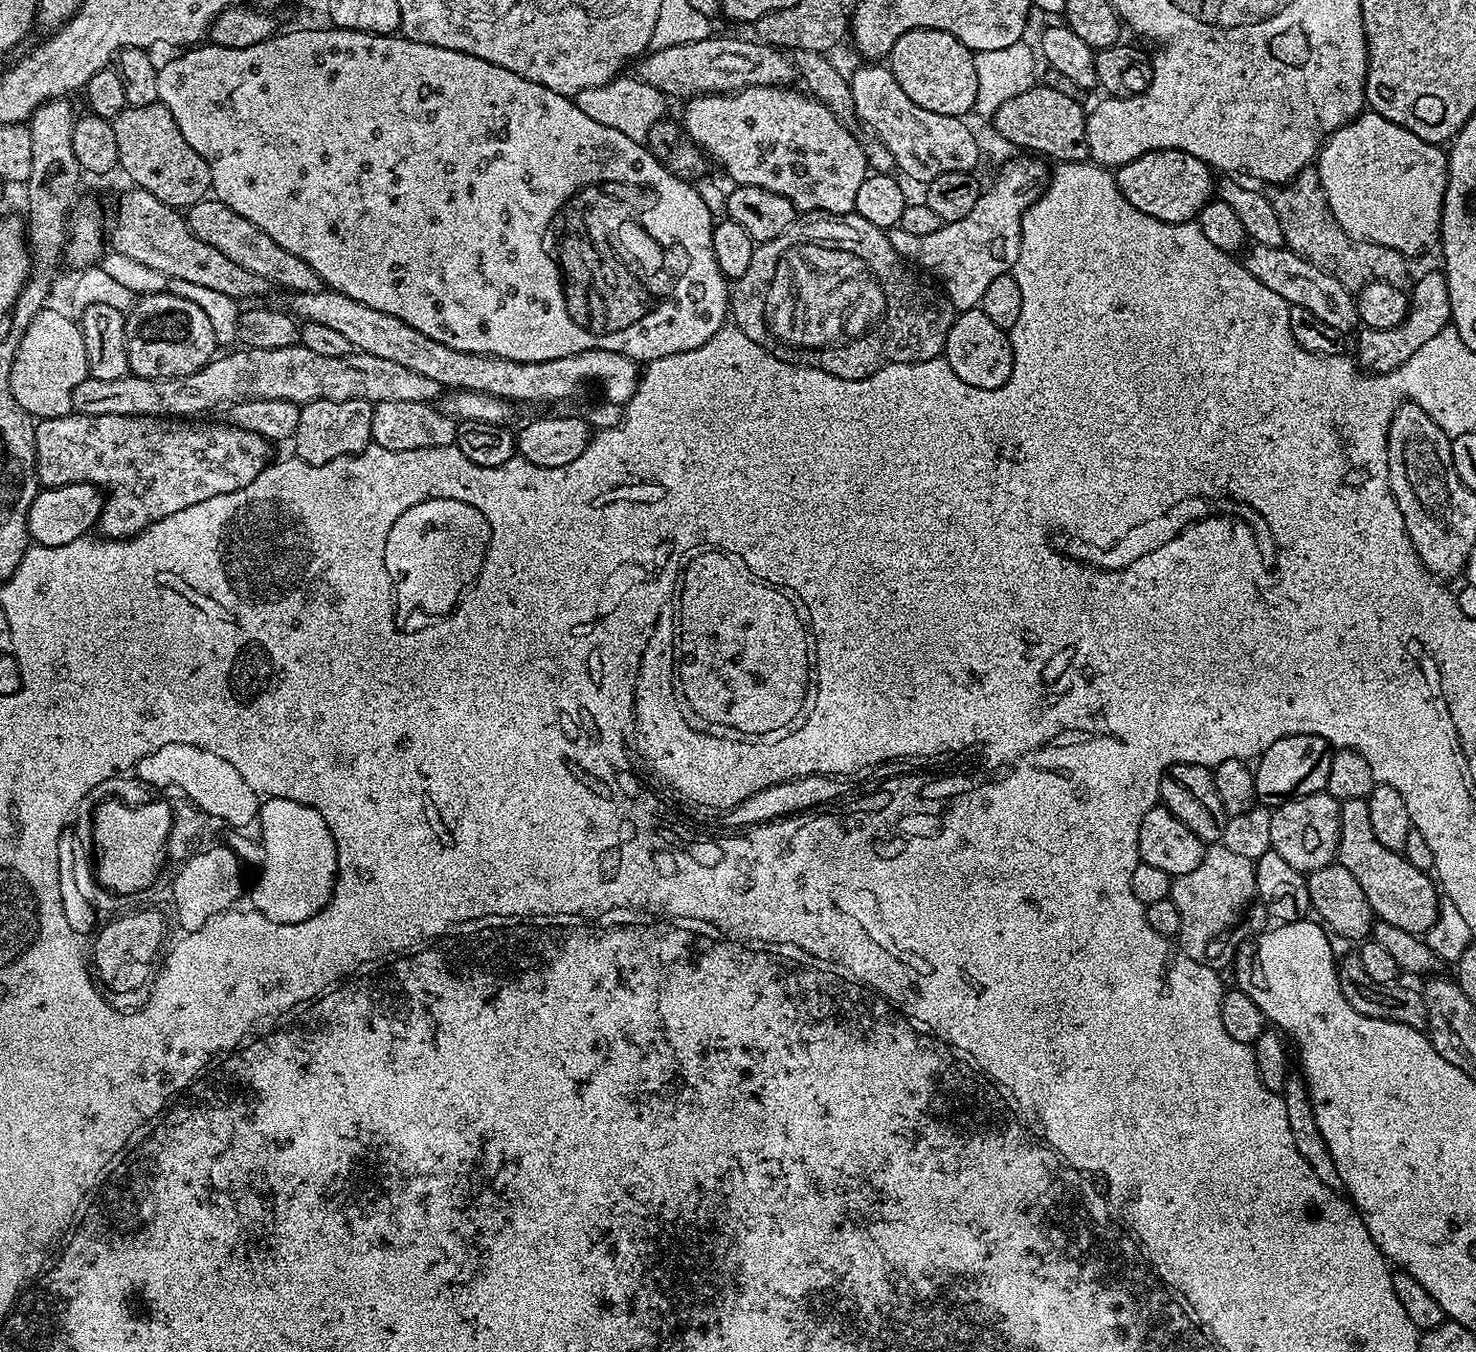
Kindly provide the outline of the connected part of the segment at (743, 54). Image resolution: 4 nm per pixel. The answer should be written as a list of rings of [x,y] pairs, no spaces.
[[[719,34],[698,42],[686,42],[649,51],[639,57],[635,68],[635,75],[641,84],[649,84],[668,98],[727,94],[754,86],[788,86],[798,76],[791,59],[781,49],[771,48],[770,45],[761,44],[752,38],[739,40],[736,36]]]

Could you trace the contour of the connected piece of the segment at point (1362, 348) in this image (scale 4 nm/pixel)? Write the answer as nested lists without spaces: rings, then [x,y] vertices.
[[[1443,271],[1424,272],[1411,285],[1410,299],[1408,301],[1408,313],[1406,318],[1398,328],[1387,328],[1378,330],[1377,328],[1359,329],[1356,340],[1356,356],[1354,360],[1363,371],[1369,374],[1379,374],[1381,372],[1393,372],[1395,368],[1400,368],[1414,354],[1414,350],[1419,350],[1421,346],[1426,346],[1438,330],[1449,327],[1452,319],[1450,310],[1450,298],[1448,297],[1448,287]]]

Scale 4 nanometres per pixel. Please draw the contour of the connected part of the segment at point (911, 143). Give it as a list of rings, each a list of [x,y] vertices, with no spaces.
[[[868,62],[863,66],[865,68],[850,76],[856,115],[861,124],[871,129],[886,152],[888,148],[897,166],[910,179],[927,182],[950,170],[970,172],[977,167],[975,164],[982,160],[980,142],[977,133],[971,132],[961,117],[934,114],[910,102],[902,86],[898,86],[892,69],[883,63]]]

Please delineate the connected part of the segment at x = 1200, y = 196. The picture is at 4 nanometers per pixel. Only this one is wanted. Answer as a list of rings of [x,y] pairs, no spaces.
[[[1173,148],[1142,154],[1142,158],[1134,158],[1134,162],[1126,162],[1115,169],[1114,175],[1118,190],[1126,202],[1130,202],[1130,206],[1142,210],[1142,214],[1150,214],[1150,218],[1171,224],[1195,221],[1202,206],[1206,206],[1214,196],[1213,169],[1194,158],[1194,154]]]

